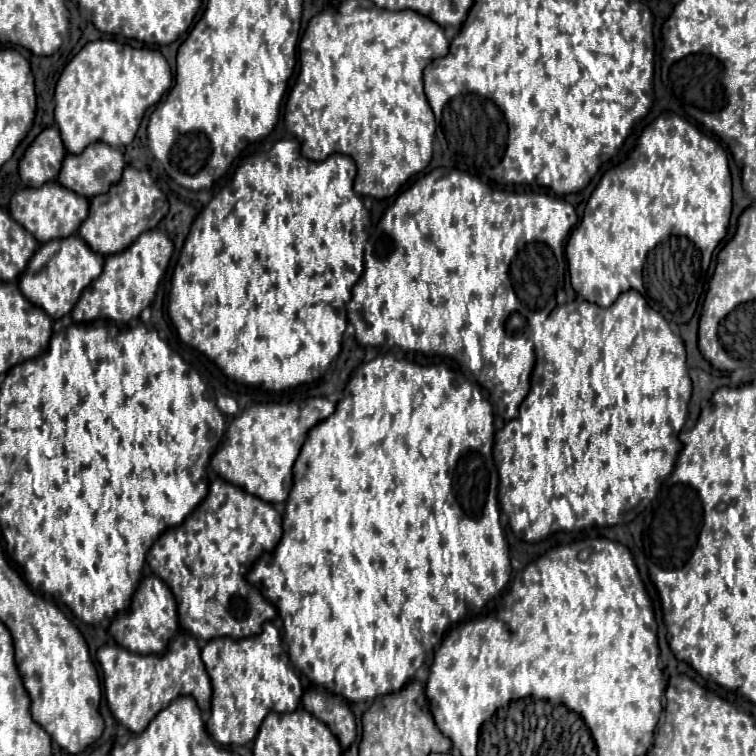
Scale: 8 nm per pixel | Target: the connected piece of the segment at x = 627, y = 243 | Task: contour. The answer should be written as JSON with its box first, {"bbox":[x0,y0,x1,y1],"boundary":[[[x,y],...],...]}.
{"bbox":[565,115,731,325],"boundary":[[[661,115],[645,127],[629,159],[601,177],[579,227],[571,231],[565,247],[571,285],[585,301],[601,307],[613,305],[625,289],[637,289],[669,323],[685,325],[705,297],[711,257],[729,233],[731,209],[731,173],[725,149],[684,118]]]}

